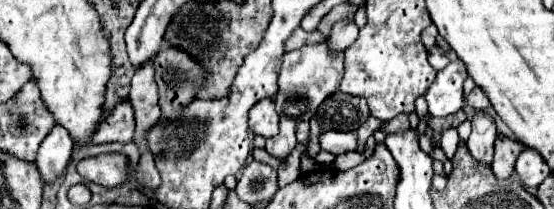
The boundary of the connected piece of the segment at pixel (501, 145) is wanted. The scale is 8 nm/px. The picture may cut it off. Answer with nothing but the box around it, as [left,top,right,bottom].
[493,139,523,179]

